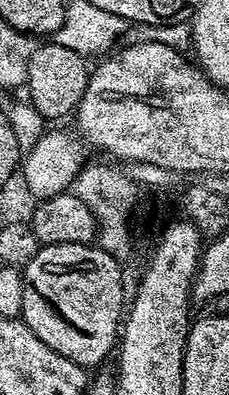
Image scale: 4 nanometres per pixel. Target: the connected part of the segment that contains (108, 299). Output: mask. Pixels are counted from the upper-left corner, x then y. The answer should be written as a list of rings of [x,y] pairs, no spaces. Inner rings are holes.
[[[58,243],[41,245],[40,251],[23,267],[24,309],[22,321],[54,352],[74,360],[74,364],[85,368],[96,366],[108,353],[113,353],[118,342],[118,331],[122,326],[122,311],[126,306],[124,282],[120,279],[121,263],[101,250],[99,245],[82,243]]]

